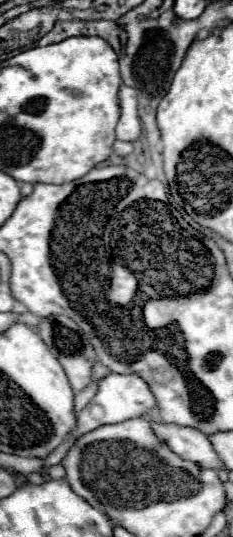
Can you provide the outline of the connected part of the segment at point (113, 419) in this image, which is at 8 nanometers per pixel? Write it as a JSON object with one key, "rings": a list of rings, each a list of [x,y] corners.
{"rings":[[[109,373],[105,379],[99,381],[99,391],[97,395],[87,403],[87,407],[77,415],[77,429],[63,441],[63,445],[59,445],[45,461],[43,461],[43,467],[41,467],[41,475],[47,475],[47,471],[61,463],[61,459],[67,455],[69,447],[73,445],[73,441],[83,435],[83,433],[89,433],[101,425],[109,425],[109,423],[121,423],[121,421],[127,421],[127,419],[133,419],[133,417],[139,417],[139,415],[145,415],[149,413],[151,409],[157,407],[157,401],[155,401],[155,395],[153,391],[149,389],[149,385],[139,377],[139,375],[117,375],[117,373]]]}

